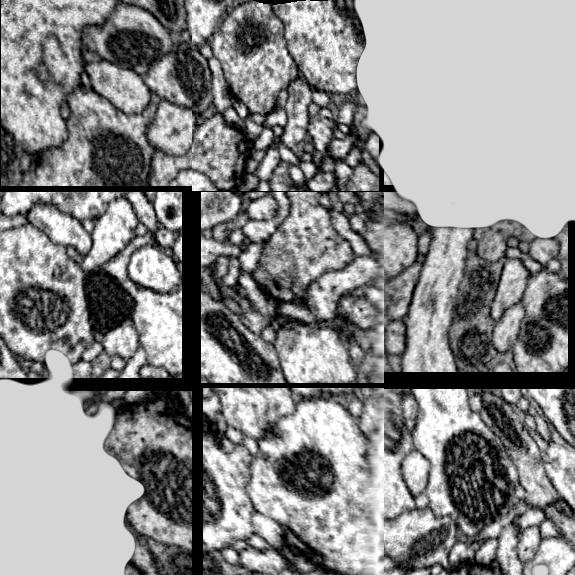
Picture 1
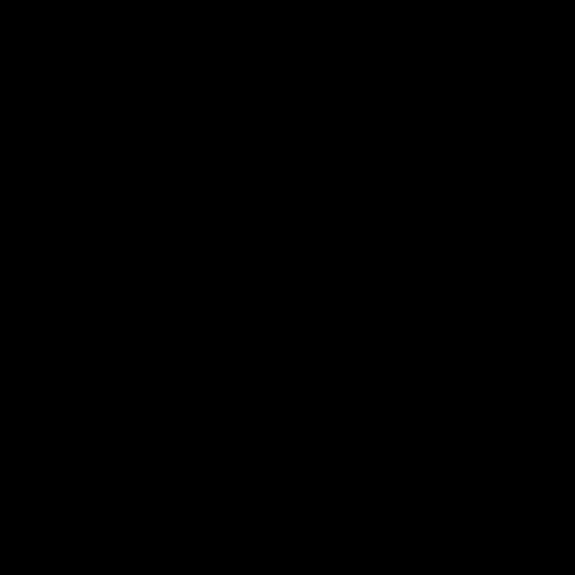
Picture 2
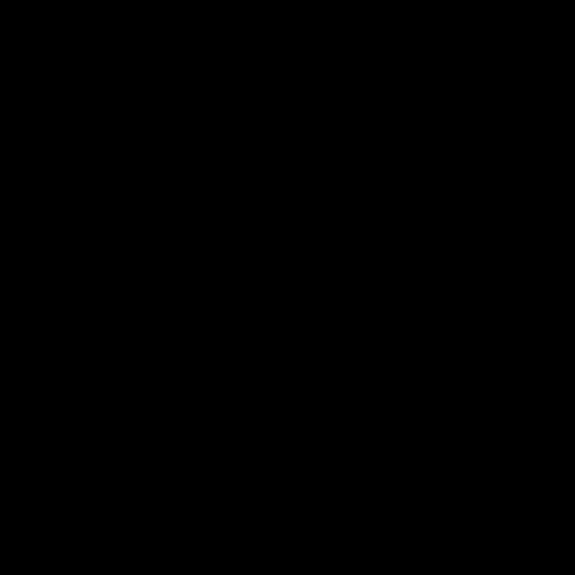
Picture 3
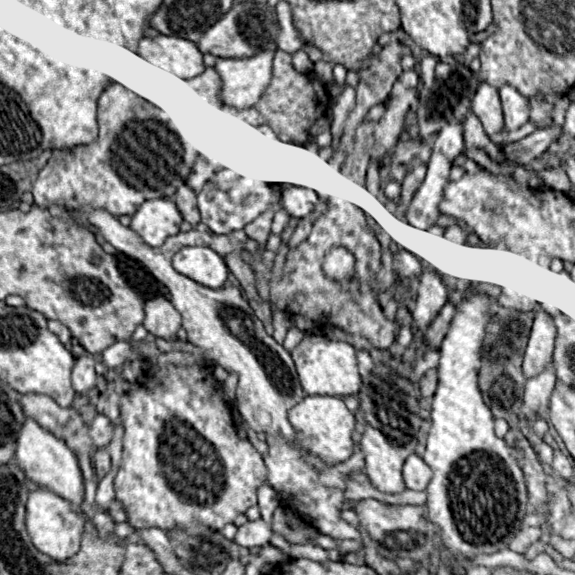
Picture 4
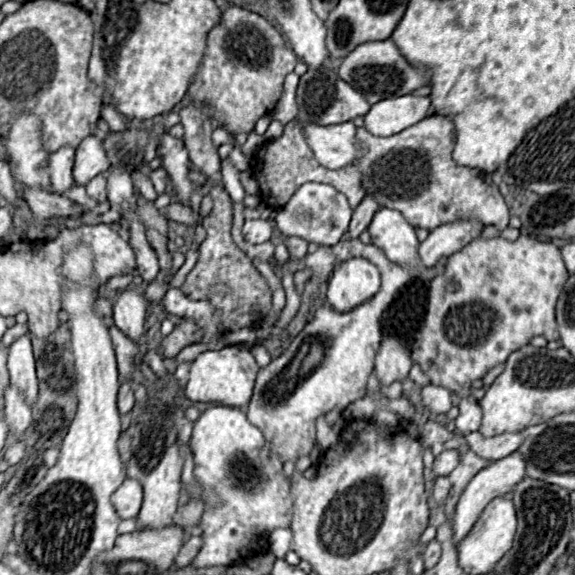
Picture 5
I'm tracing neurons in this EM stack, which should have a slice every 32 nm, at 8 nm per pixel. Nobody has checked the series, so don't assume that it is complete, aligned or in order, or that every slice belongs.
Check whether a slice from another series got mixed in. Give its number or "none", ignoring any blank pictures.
none

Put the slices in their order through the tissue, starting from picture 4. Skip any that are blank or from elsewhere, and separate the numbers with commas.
4, 5, 1

